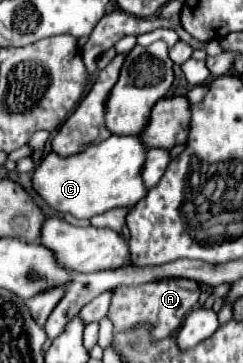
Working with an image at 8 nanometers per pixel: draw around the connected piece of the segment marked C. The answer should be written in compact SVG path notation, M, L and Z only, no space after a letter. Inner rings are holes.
M111 135L107 141L85 147L85 151L71 157L61 157L51 151L37 163L31 183L37 195L57 213L91 219L115 207L131 207L147 195L147 187L141 179L147 151L139 137L123 135Z

